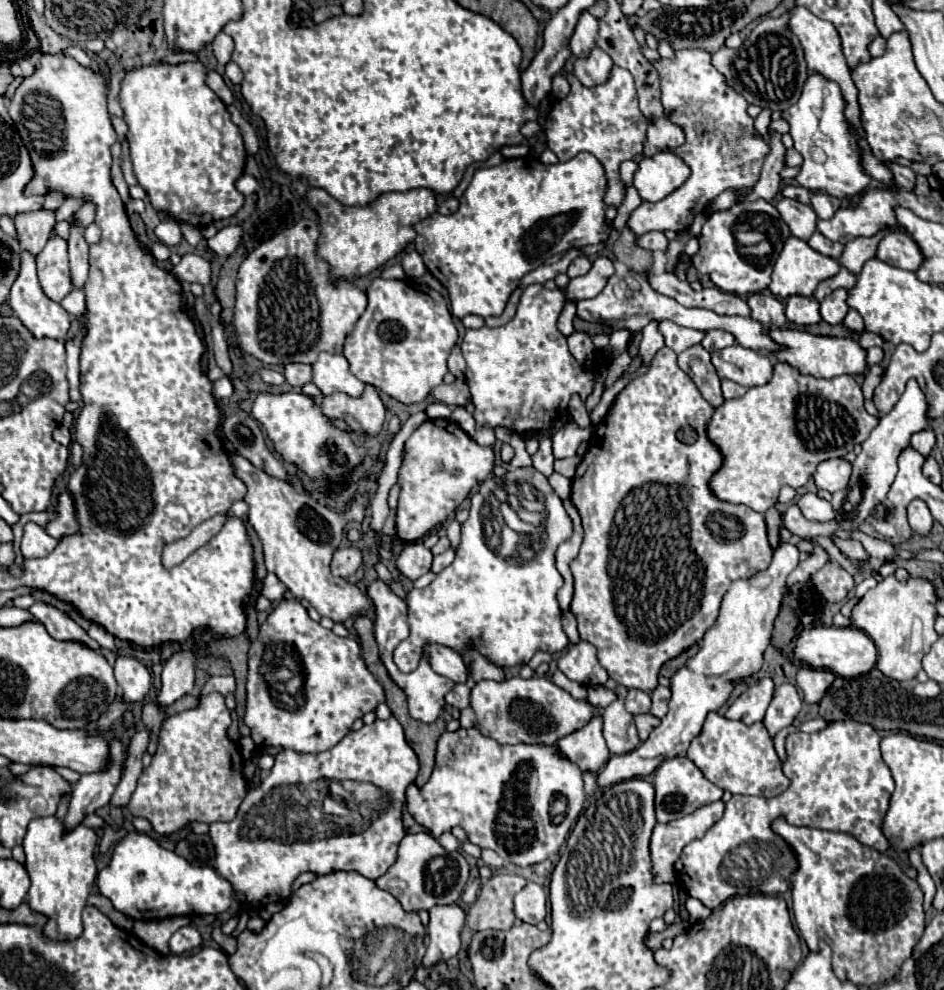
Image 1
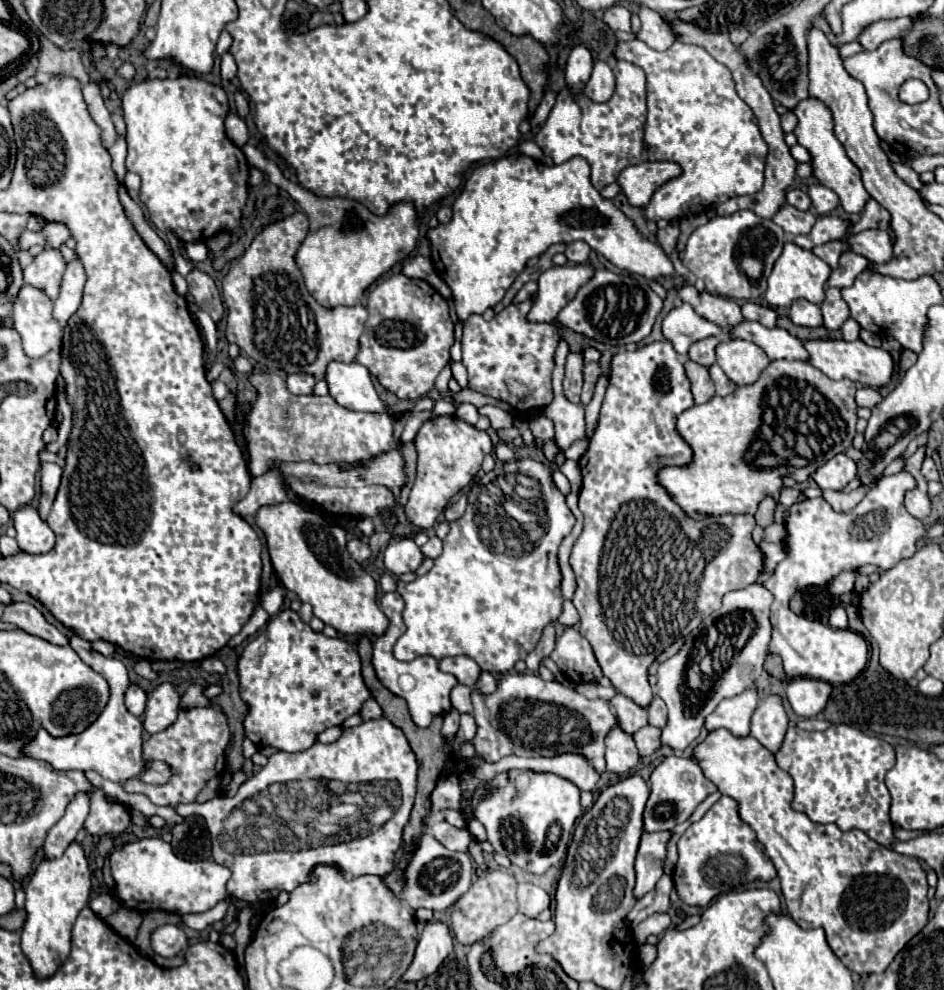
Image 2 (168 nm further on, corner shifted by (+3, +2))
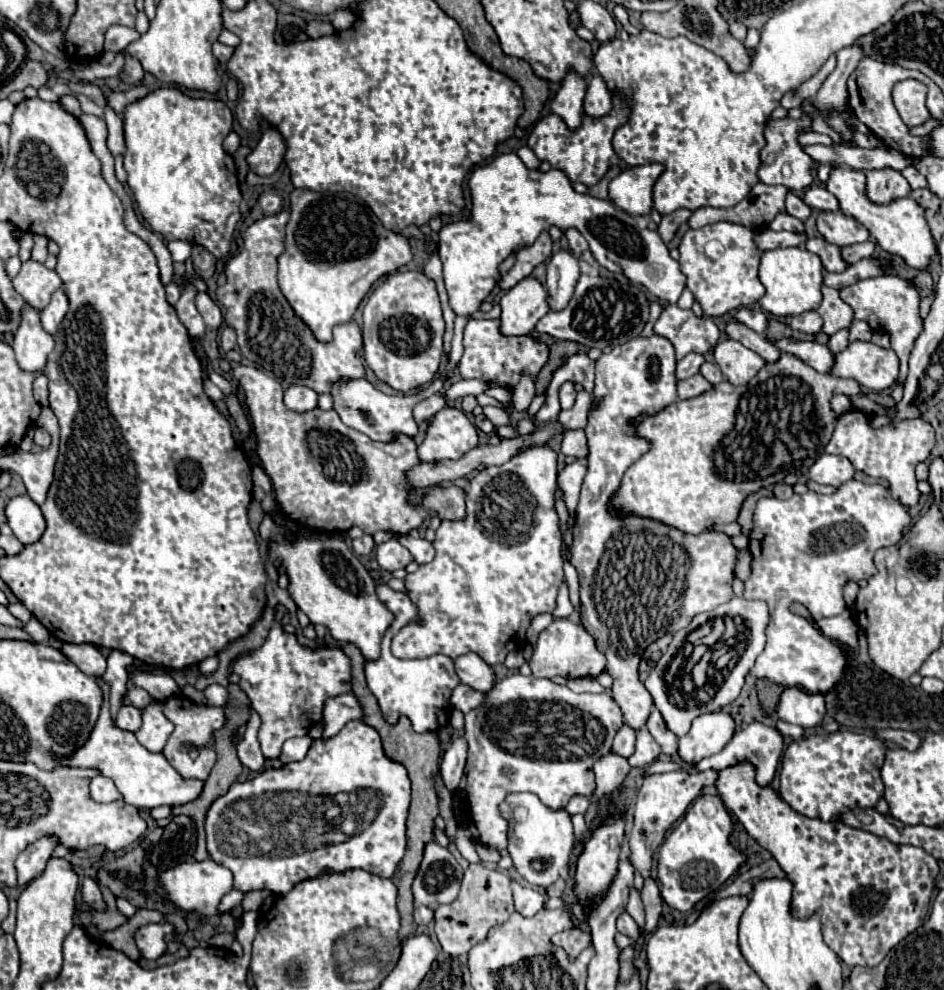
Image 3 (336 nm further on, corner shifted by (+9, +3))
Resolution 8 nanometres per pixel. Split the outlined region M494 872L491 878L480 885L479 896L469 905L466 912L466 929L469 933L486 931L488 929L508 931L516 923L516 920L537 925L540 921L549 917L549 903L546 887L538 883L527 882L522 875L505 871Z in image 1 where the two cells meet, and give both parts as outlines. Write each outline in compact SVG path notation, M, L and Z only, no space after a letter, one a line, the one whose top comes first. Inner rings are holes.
M505 871L494 872L480 885L479 896L466 912L466 929L469 933L488 929L508 931L516 923L514 898L527 884L522 875Z
M527 882L515 895L514 912L516 920L537 925L549 917L548 894L546 887L538 883Z

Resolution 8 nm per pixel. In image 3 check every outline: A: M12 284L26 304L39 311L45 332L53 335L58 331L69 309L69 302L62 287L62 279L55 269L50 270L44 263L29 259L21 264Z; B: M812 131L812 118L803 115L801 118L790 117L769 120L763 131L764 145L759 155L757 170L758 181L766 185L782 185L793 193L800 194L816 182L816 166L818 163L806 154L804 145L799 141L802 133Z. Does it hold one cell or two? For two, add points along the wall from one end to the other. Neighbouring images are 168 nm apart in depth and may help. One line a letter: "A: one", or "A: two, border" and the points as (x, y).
A: two, border (61, 287), (51, 294), (47, 304), (39, 311)
B: one

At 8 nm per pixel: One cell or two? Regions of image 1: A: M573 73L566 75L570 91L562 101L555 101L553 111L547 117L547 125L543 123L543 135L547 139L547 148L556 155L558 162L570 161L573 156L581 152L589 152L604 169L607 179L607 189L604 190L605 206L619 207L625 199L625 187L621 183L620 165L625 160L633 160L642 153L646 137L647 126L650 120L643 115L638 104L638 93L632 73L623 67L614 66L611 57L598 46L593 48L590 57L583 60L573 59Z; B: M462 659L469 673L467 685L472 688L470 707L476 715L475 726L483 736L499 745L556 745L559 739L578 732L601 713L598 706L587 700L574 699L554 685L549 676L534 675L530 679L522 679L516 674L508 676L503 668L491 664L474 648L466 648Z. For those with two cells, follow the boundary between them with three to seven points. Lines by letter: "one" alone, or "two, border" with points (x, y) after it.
A: two, border (614, 66), (608, 78), (593, 87), (581, 84), (574, 76), (574, 72)
B: two, border (507, 675), (499, 681), (484, 679), (471, 687)

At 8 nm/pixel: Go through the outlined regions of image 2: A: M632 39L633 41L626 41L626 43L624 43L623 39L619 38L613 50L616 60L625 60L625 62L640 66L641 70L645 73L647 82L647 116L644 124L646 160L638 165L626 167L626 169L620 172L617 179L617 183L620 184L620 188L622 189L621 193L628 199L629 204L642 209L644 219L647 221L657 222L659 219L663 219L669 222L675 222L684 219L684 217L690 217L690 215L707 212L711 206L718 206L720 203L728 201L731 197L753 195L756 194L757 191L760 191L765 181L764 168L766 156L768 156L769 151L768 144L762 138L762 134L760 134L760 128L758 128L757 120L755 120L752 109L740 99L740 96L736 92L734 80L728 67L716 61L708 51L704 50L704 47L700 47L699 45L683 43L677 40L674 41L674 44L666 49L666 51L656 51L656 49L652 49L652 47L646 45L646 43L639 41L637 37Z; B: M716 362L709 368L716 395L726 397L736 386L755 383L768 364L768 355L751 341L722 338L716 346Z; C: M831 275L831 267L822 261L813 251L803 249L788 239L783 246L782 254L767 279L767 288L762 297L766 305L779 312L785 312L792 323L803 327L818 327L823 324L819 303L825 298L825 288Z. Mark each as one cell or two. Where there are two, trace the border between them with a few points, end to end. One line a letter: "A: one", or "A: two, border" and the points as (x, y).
A: two, border (646, 159), (672, 160), (680, 167), (680, 173), (665, 182), (641, 208)
B: two, border (715, 364), (726, 375), (737, 385)
C: two, border (818, 304), (810, 302), (803, 297), (796, 298), (785, 312)

